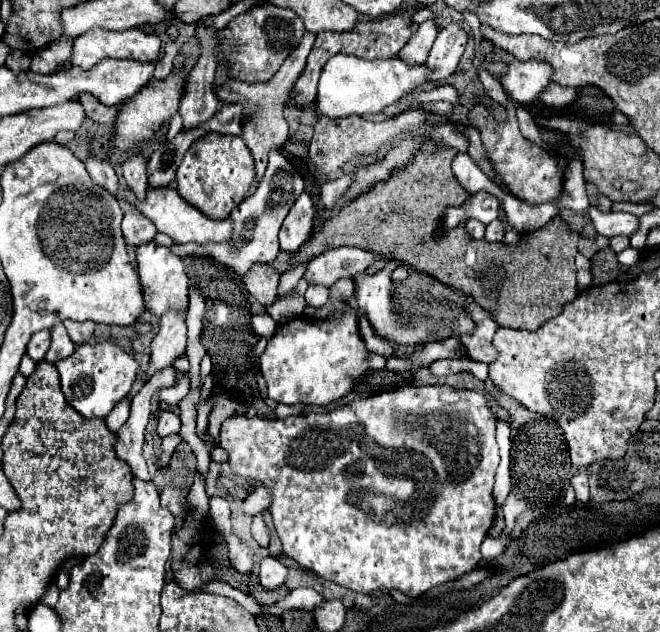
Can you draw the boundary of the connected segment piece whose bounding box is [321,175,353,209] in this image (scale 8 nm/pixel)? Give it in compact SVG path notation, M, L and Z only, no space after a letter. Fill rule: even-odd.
M339 175L337 179L329 179L329 181L325 181L321 185L321 201L323 201L323 205L327 209L335 205L337 197L341 195L341 191L347 191L351 179L353 179L353 175Z

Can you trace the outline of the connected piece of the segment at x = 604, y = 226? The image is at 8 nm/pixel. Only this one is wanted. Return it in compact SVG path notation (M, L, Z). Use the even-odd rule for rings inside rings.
M595 205L589 207L589 213L591 213L597 233L603 233L607 237L613 237L613 235L631 237L639 227L637 217L631 213L603 213Z

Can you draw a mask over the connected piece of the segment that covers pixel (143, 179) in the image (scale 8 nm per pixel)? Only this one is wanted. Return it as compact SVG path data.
M135 153L133 157L129 157L123 165L123 177L127 181L127 185L135 191L135 195L139 199L145 197L145 187L149 187L147 183L147 159L141 153Z

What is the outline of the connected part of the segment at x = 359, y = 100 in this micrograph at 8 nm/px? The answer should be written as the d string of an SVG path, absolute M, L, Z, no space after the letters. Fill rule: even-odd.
M343 53L333 55L321 71L315 99L315 115L317 117L327 115L331 119L337 119L347 115L365 115L383 111L387 105L397 103L405 93L423 85L427 75L429 69L425 65L411 67L397 57L367 61L355 55L343 55Z

